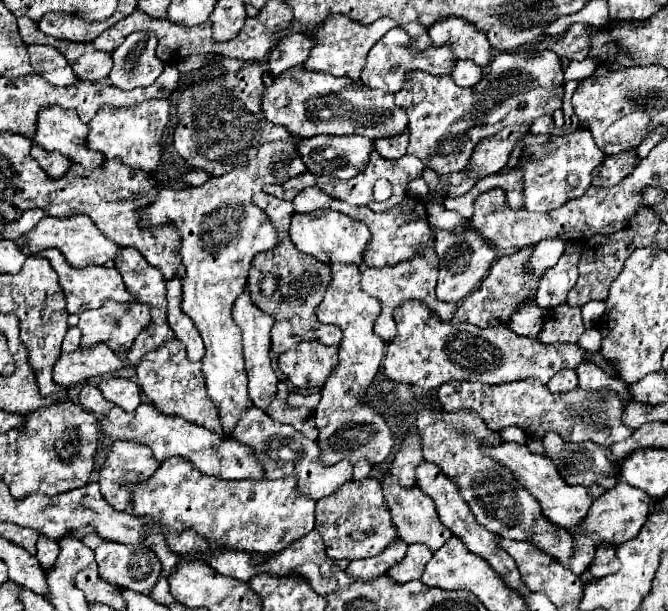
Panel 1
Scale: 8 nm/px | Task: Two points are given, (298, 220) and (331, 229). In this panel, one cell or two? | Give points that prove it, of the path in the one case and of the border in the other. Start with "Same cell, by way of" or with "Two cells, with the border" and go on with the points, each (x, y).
Same cell, by way of (314, 225)

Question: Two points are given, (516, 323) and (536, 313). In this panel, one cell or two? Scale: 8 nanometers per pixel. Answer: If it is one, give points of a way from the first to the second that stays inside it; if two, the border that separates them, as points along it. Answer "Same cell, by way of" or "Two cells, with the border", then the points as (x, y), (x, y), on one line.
Same cell, by way of (526, 319)

